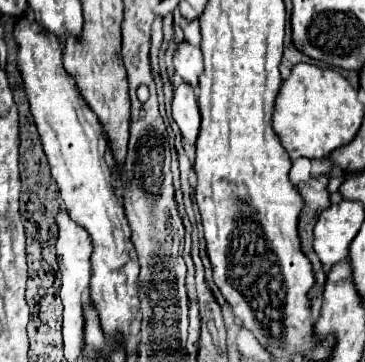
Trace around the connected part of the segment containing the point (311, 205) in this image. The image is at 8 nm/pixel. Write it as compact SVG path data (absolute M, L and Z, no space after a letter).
M327 176L311 178L305 184L299 184L299 194L305 202L301 214L299 214L299 238L301 238L301 250L303 254L313 262L313 274L315 274L315 286L309 292L309 298L315 300L321 296L323 284L327 280L325 272L321 270L321 262L313 250L313 226L317 222L319 212L323 212L329 206L329 192L327 192Z

